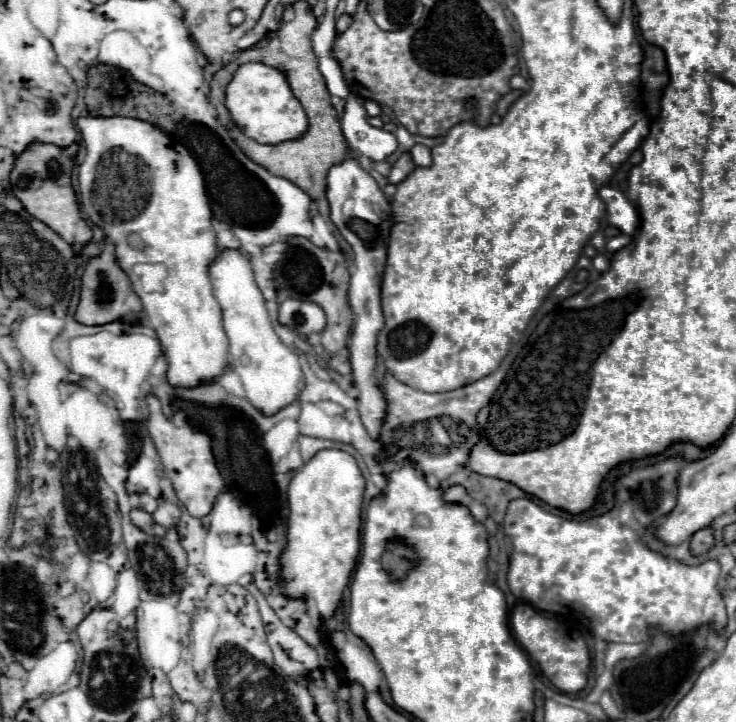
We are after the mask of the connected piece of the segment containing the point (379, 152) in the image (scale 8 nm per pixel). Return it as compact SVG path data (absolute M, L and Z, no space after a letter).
M354 94L344 100L344 114L340 118L340 125L350 150L372 160L384 160L398 148L398 140L392 132L368 124L364 100Z

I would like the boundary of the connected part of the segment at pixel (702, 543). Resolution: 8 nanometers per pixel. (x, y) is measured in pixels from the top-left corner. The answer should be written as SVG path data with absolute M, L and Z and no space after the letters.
M712 526L700 528L700 530L692 536L692 540L690 540L690 552L692 552L694 556L706 554L712 546L714 546L714 530L712 530Z

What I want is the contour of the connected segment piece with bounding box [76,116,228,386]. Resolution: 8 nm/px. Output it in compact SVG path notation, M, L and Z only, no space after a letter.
M82 116L82 118L76 120L76 126L78 126L78 130L84 138L84 146L86 146L86 158L84 158L84 162L80 164L80 170L78 170L78 188L80 188L80 200L82 200L84 212L98 228L104 230L106 238L112 240L114 246L116 246L118 264L129 276L134 292L142 300L142 316L154 328L154 332L156 332L156 336L162 344L162 350L166 354L168 382L172 386L196 386L202 380L210 380L210 378L220 376L222 370L226 368L226 364L228 364L228 338L226 338L224 328L222 328L222 310L218 306L218 300L214 298L212 284L210 284L210 278L208 278L208 266L216 258L218 248L216 248L216 236L214 236L214 230L212 230L212 224L210 224L212 212L210 212L206 190L204 190L204 178L202 178L202 172L198 170L197 161L189 150L186 150L182 144L178 144L176 140L172 140L164 130L156 128L150 122L138 120L138 118Z

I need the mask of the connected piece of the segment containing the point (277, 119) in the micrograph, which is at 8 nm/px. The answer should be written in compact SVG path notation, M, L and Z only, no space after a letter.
M250 62L250 66L242 64L236 70L226 90L226 108L236 126L260 144L276 146L278 142L288 142L306 134L306 112L298 98L294 98L286 74L264 62Z

